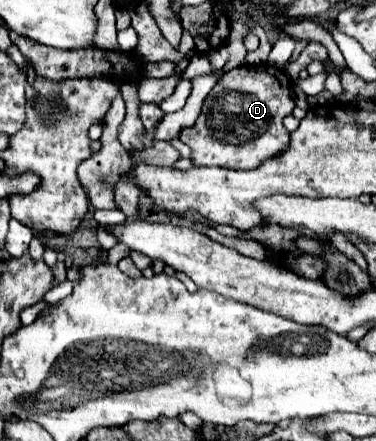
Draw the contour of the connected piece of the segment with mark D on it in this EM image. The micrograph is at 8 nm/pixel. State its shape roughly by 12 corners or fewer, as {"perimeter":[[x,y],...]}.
{"perimeter":[[242,65],[180,133],[196,167],[254,169],[290,141],[294,87]]}

